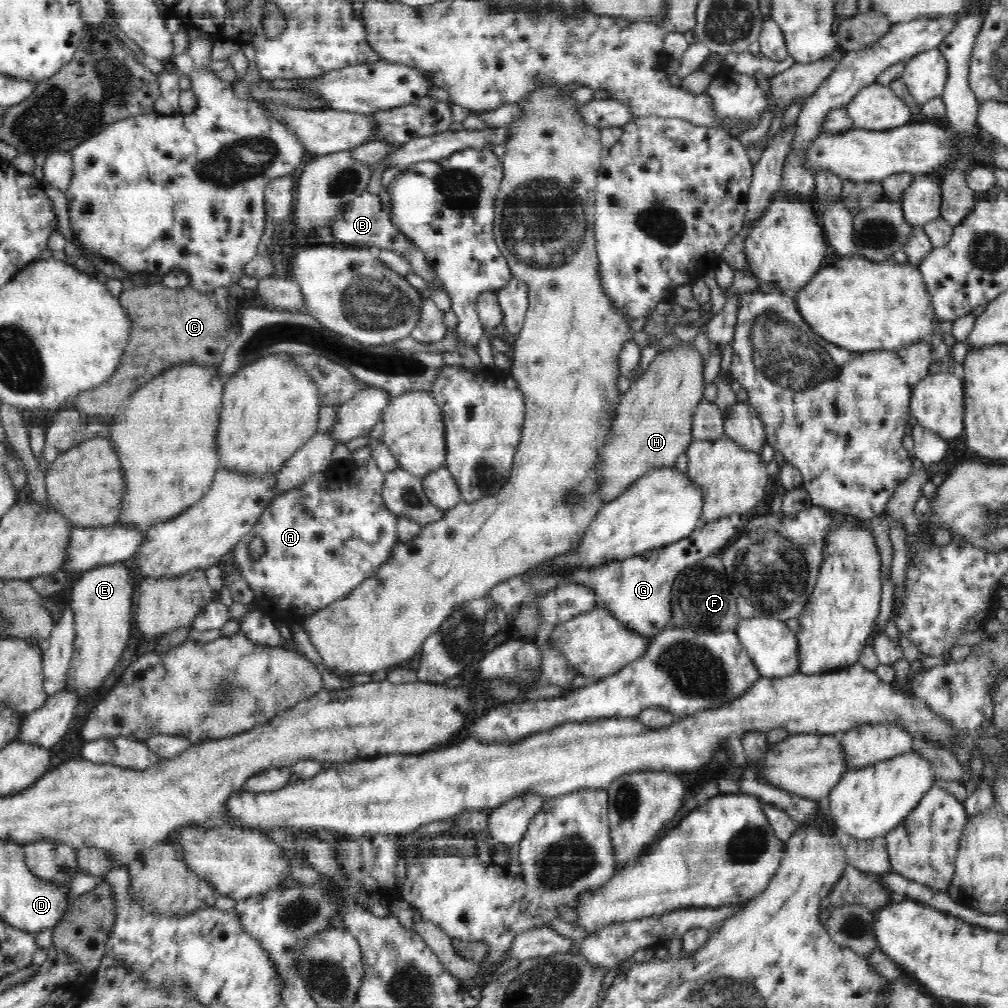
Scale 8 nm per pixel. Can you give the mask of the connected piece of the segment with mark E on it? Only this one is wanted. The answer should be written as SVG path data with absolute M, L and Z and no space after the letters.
M126 562L104 566L78 578L68 603L74 613L75 644L62 690L72 690L76 696L86 696L104 684L102 680L106 680L114 670L128 644L135 595L135 583Z

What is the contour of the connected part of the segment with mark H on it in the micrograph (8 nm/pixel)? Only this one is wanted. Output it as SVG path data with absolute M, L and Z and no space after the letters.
M683 342L681 349L658 350L657 356L651 362L649 369L646 369L644 376L631 383L630 388L621 395L616 408L613 411L614 426L609 428L608 435L604 438L602 449L602 488L600 496L606 500L604 504L614 501L626 489L646 476L652 470L672 468L676 459L693 441L691 435L693 427L693 414L696 406L700 404L704 392L704 358L694 347L694 343Z

